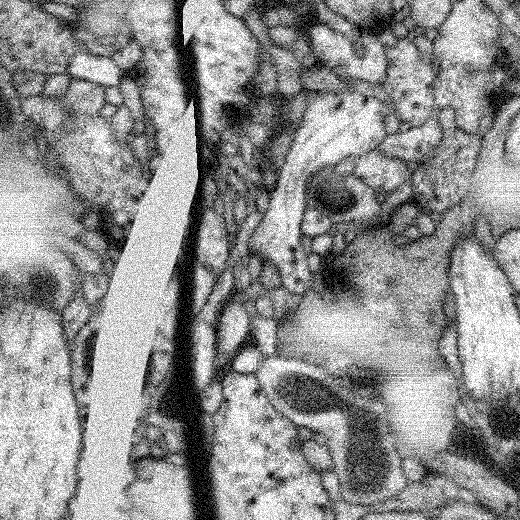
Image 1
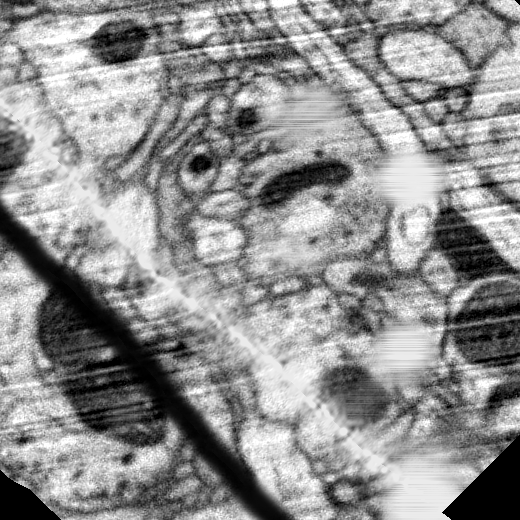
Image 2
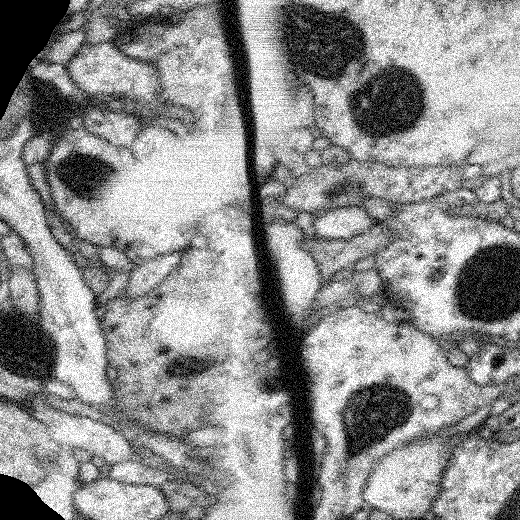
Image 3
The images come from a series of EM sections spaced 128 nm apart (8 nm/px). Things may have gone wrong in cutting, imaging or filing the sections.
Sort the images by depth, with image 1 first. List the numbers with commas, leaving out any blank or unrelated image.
1, 2, 3

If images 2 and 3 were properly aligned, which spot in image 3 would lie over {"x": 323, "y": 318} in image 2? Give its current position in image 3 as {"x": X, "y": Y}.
{"x": 134, "y": 235}

